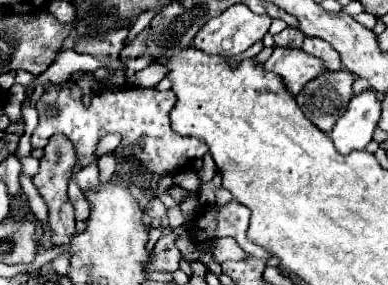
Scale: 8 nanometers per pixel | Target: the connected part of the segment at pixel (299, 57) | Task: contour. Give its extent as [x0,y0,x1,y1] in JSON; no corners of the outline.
[265,48,325,96]

